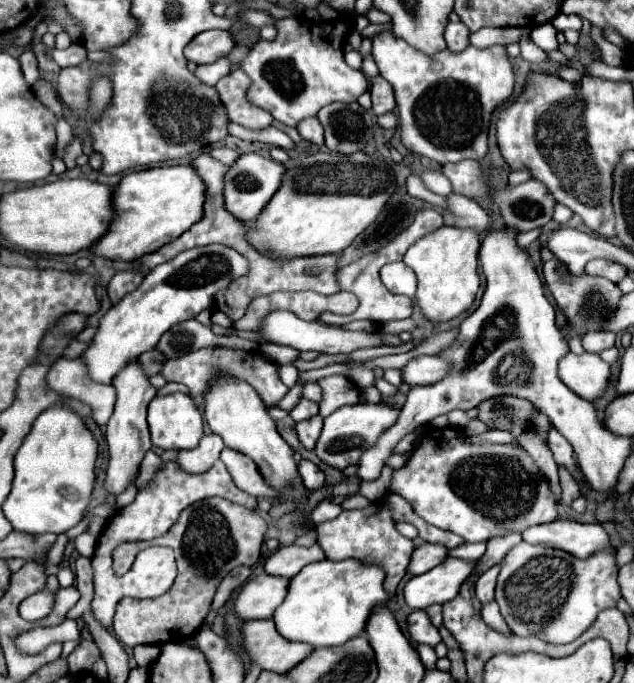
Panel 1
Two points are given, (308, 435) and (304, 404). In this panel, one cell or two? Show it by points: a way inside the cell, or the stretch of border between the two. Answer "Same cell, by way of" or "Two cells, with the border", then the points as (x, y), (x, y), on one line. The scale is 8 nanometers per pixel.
Two cells, with the border (296, 422), (311, 419), (311, 417), (314, 417), (315, 415), (319, 414)

